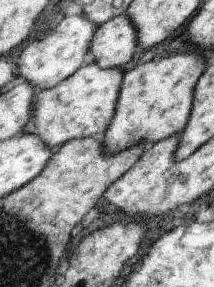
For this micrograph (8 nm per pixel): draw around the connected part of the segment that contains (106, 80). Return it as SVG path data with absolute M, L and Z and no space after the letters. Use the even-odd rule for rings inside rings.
M90 61L61 85L35 94L34 116L24 133L41 136L52 150L60 149L71 140L104 134L115 117L123 79L125 74L119 68L103 69L99 62Z

